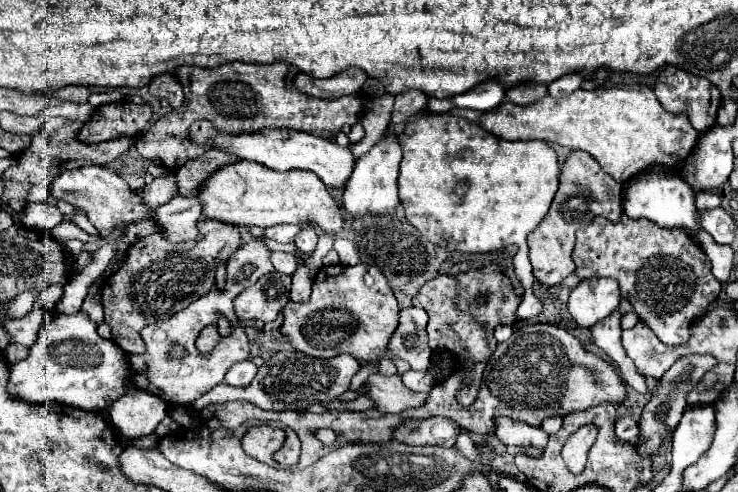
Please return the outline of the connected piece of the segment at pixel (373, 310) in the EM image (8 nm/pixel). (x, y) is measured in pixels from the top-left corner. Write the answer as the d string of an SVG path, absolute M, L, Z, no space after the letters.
M333 265L333 267L321 267L319 273L313 279L311 297L307 303L293 303L289 301L283 307L285 321L281 325L281 335L301 353L317 359L331 359L341 353L353 355L359 361L379 361L387 353L387 343L393 335L393 331L399 325L399 307L397 299L385 279L385 275L373 267L373 265Z

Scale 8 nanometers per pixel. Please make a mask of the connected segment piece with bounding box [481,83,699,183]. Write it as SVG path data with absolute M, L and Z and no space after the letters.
M633 83L625 87L597 87L595 91L575 91L569 97L555 99L555 97L543 97L541 101L519 107L515 103L501 103L499 109L487 111L481 117L481 127L491 131L493 135L507 139L507 141L545 141L545 143L557 143L567 149L581 149L587 151L591 157L595 157L605 173L615 177L615 181L629 181L633 175L645 171L651 165L663 165L669 167L681 165L681 149L683 149L683 161L687 159L687 151L691 151L699 141L699 131L695 131L689 123L687 113L667 113L655 99L655 93L651 87Z

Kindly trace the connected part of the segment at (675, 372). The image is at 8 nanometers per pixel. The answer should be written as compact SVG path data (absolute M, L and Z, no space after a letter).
M685 355L685 357L679 357L673 367L657 381L655 389L653 389L653 395L649 399L649 403L645 405L643 409L643 415L641 415L641 421L639 421L639 429L641 429L641 445L639 445L639 453L645 455L645 457L653 457L659 447L655 447L655 439L663 439L667 437L673 427L679 425L681 417L683 417L683 411L687 409L687 393L703 379L703 375L713 369L717 365L717 359L711 357L711 355Z

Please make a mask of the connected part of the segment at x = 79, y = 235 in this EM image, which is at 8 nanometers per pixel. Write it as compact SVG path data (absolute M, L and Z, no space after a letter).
M63 221L59 223L55 229L53 229L53 237L57 241L67 241L67 239L77 239L77 241L83 241L83 243L91 242L96 243L96 235L88 235L83 229L79 229L75 223L71 221Z

